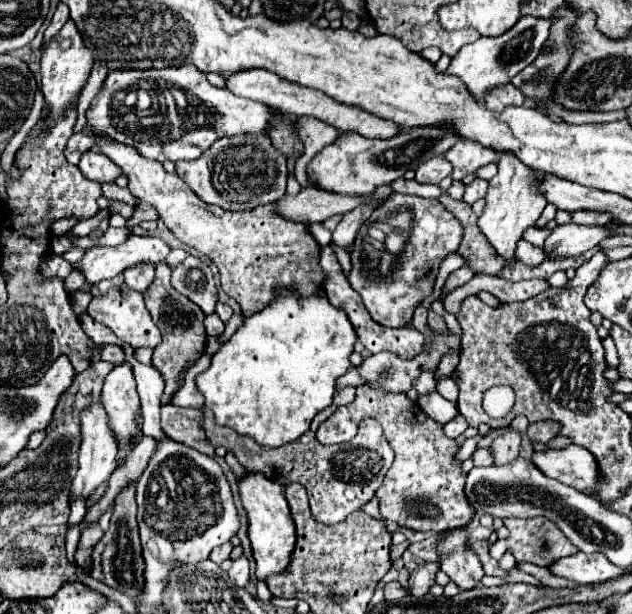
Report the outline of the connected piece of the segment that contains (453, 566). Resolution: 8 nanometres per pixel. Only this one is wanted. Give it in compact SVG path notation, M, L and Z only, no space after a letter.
M464 527L442 533L436 551L440 569L448 573L448 577L456 581L460 589L470 589L472 585L478 585L484 577L478 555L472 547L468 547L468 533Z

